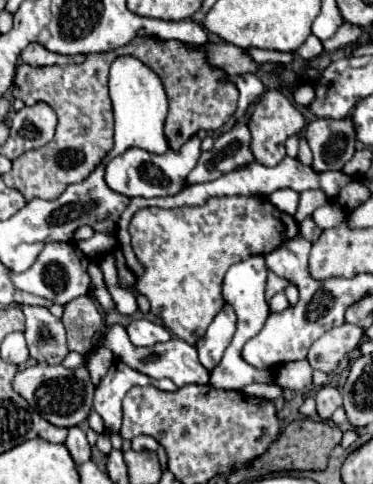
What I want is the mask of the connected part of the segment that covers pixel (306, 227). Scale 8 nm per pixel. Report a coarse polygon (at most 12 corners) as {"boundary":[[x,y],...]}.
{"boundary":[[307,217],[299,225],[299,233],[315,241],[321,229]]}

